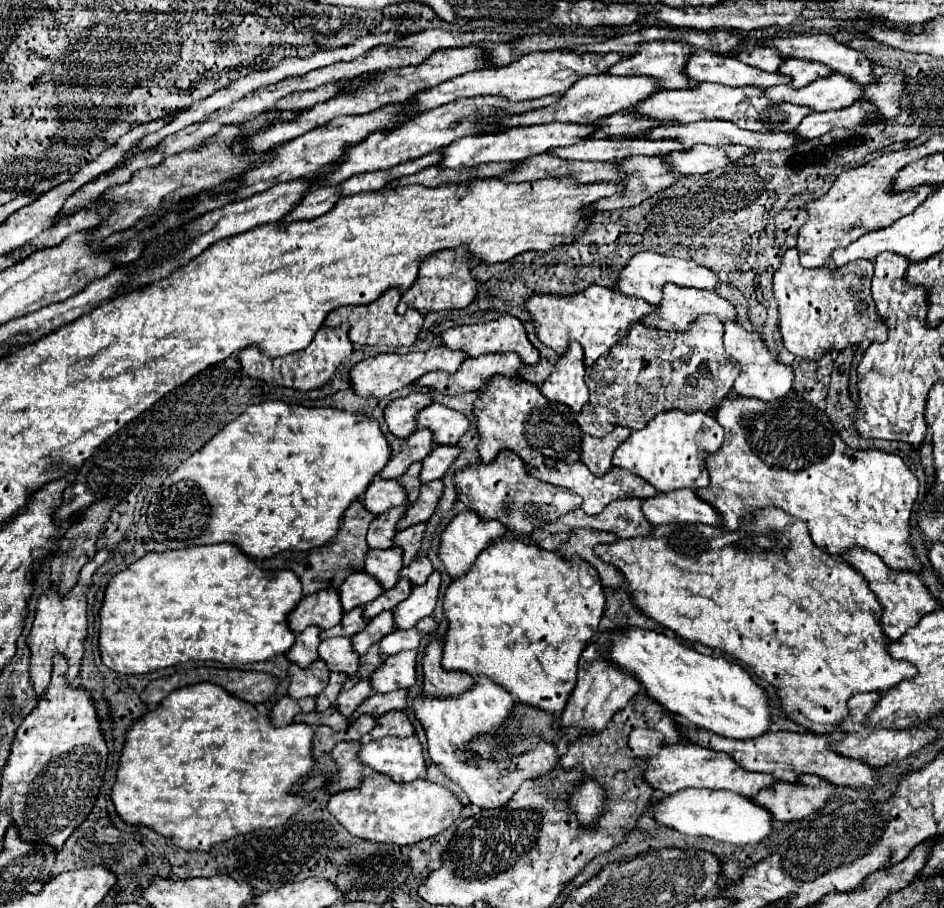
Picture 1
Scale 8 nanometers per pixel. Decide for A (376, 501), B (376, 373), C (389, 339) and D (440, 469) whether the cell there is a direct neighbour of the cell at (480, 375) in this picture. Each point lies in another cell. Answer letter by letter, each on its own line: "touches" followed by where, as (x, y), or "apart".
A: apart
B: touches (442, 370)
C: apart
D: apart

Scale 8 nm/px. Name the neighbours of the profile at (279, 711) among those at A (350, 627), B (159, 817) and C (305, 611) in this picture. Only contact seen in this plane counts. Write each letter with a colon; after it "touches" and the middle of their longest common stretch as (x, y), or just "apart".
A: apart
B: touches (276, 725)
C: apart

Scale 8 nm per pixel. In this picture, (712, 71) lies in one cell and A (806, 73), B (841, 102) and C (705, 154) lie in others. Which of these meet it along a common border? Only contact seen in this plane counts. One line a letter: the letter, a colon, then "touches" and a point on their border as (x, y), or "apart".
A: touches (786, 76)
B: touches (777, 85)
C: apart

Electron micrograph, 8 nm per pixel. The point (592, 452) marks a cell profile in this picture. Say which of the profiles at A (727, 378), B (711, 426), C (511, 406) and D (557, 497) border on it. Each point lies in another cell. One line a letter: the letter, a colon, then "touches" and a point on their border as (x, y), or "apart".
A: touches (608, 432)
B: touches (617, 447)
C: touches (580, 446)
D: apart

